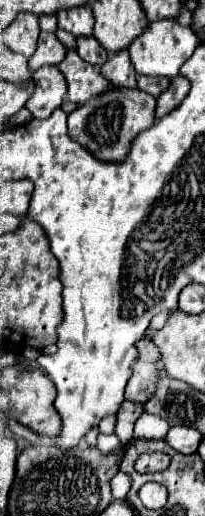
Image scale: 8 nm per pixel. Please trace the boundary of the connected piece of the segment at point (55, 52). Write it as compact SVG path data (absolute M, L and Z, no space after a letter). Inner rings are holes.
M41 31L37 51L29 59L29 69L37 71L43 65L59 65L65 59L65 53L67 53L67 49L59 43L59 39L53 33Z

